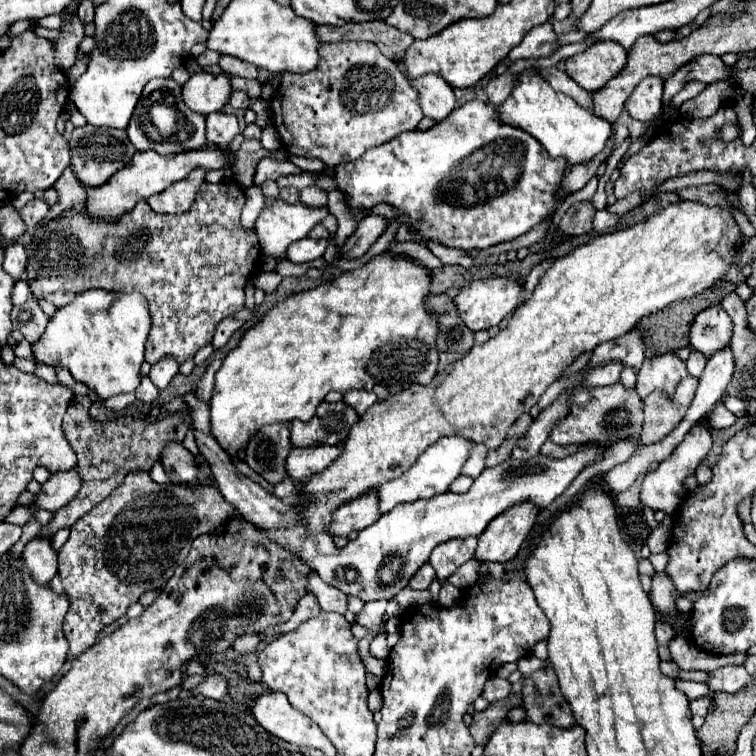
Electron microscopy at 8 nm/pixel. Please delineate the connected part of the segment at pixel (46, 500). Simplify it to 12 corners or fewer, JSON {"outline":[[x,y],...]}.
{"outline":[[60,472],[50,476],[32,512],[60,510],[80,490],[80,476]]}

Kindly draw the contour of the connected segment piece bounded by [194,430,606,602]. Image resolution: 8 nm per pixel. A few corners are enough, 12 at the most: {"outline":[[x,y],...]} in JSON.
{"outline":[[194,430],[218,490],[272,542],[362,602],[394,598],[438,544],[544,510],[596,440],[486,468],[466,494],[392,508],[340,550]]}

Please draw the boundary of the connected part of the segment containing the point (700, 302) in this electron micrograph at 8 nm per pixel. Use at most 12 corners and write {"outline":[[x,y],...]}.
{"outline":[[718,280],[702,294],[674,302],[634,328],[646,358],[688,346],[696,312],[720,304],[736,286]]}

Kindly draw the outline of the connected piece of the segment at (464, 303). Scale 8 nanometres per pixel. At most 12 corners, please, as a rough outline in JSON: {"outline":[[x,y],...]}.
{"outline":[[512,278],[466,284],[454,298],[470,332],[490,330],[522,302]]}

